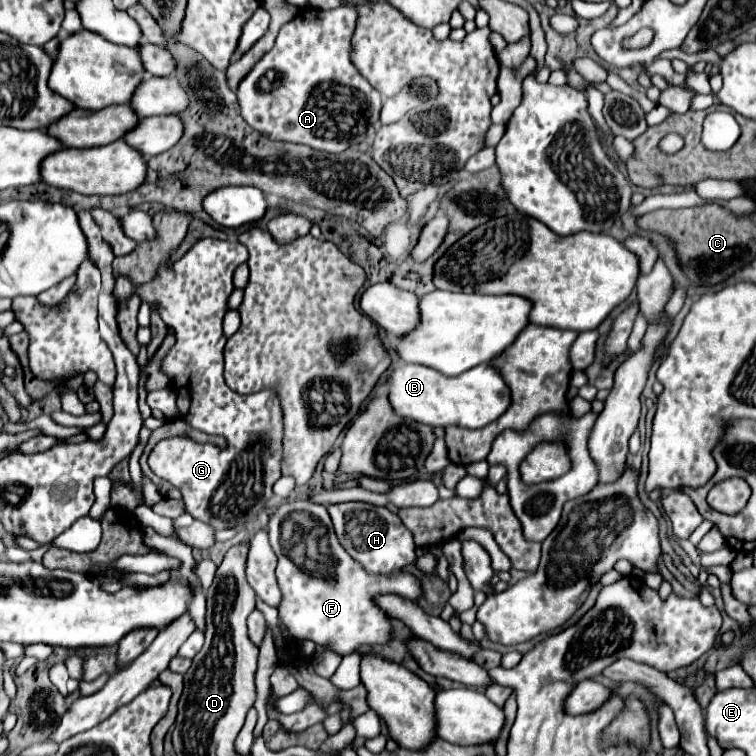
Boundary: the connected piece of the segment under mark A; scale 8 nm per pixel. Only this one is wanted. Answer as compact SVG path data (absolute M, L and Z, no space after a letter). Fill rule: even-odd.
M305 7L295 19L285 23L277 35L275 47L251 69L237 89L243 119L273 141L301 143L327 153L345 151L369 135L375 135L381 127L379 111L383 107L383 97L351 65L349 41L355 31L355 19L357 13L351 7L337 7L331 11Z

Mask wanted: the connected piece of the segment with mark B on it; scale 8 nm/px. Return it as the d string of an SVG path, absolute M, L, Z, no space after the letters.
M399 365L391 375L389 401L395 413L431 427L459 425L467 429L481 429L499 419L511 405L511 391L503 375L493 365L479 365L457 377L447 377L425 365Z

